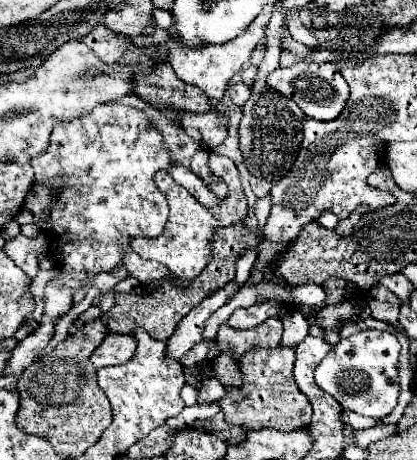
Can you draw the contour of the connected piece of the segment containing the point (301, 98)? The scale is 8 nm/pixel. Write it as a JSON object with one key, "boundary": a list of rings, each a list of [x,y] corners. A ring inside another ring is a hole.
{"boundary":[[[286,20],[282,24],[282,50],[284,52],[290,52],[294,54],[298,60],[288,66],[288,68],[278,68],[274,70],[272,74],[268,74],[266,78],[266,84],[274,90],[278,90],[280,94],[292,98],[308,118],[318,118],[318,120],[334,120],[340,110],[344,108],[346,100],[348,100],[348,84],[346,80],[342,78],[342,68],[334,68],[334,64],[330,62],[310,62],[306,56],[314,52],[314,48],[308,48],[300,42],[296,42],[292,38],[292,34],[288,32],[288,26],[286,26]]]}

